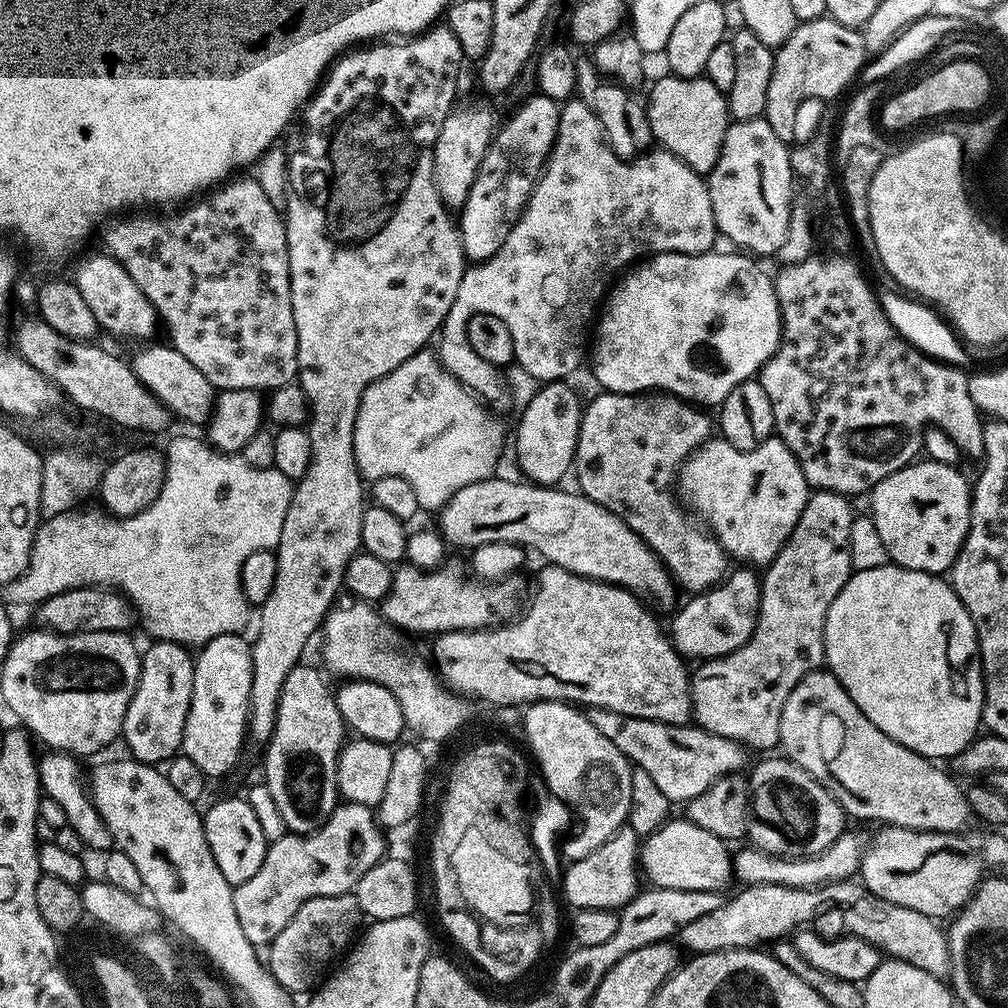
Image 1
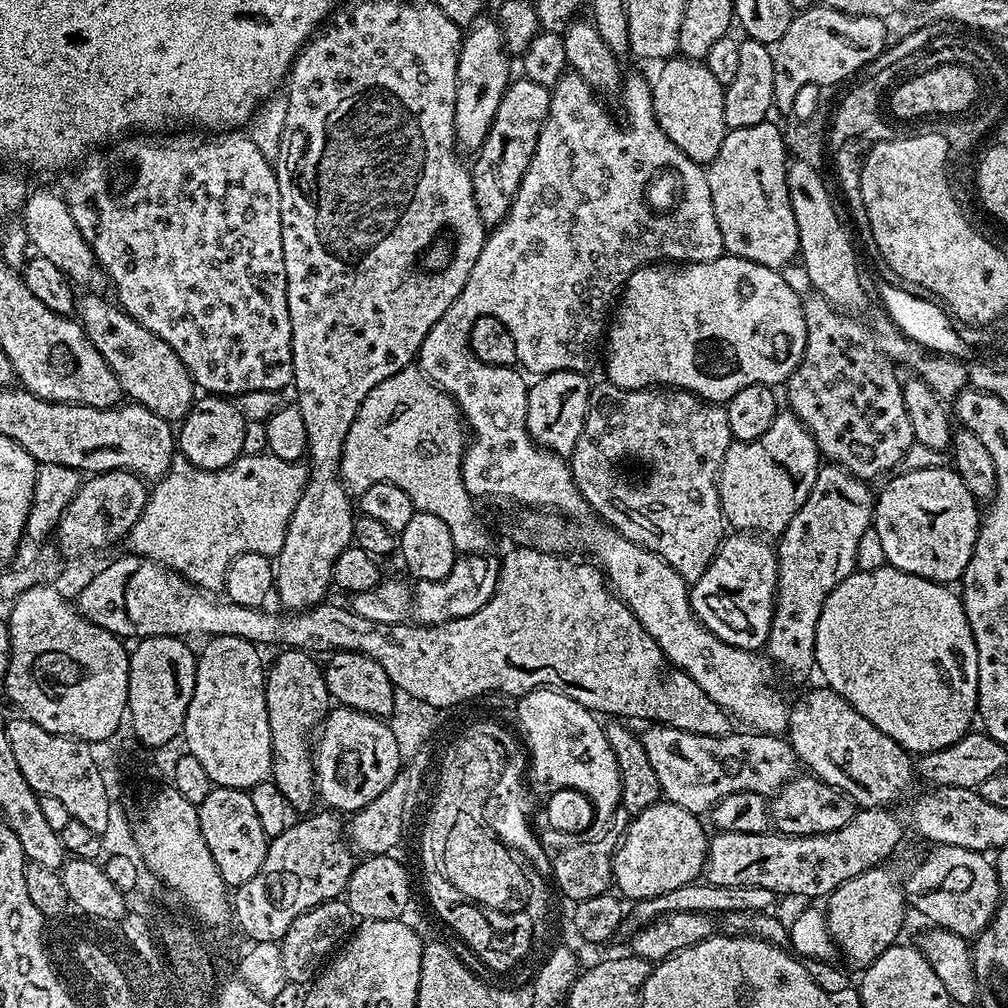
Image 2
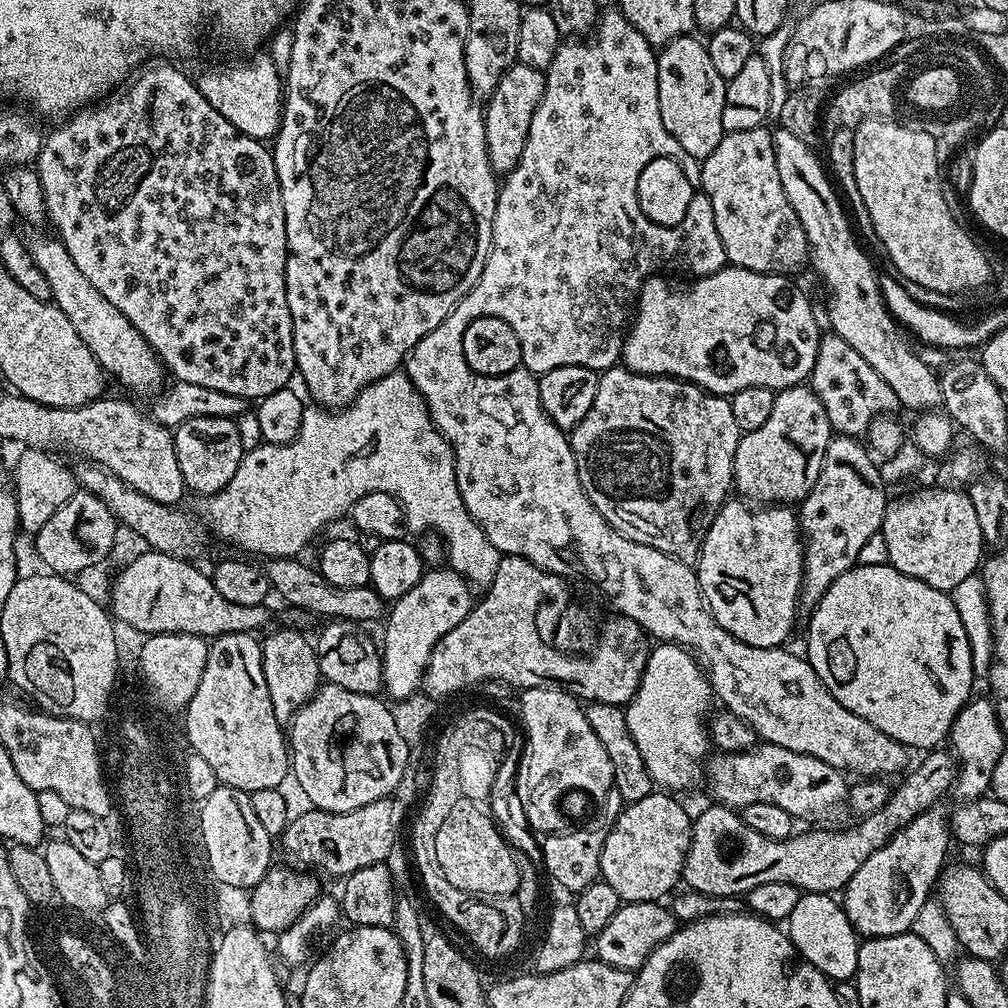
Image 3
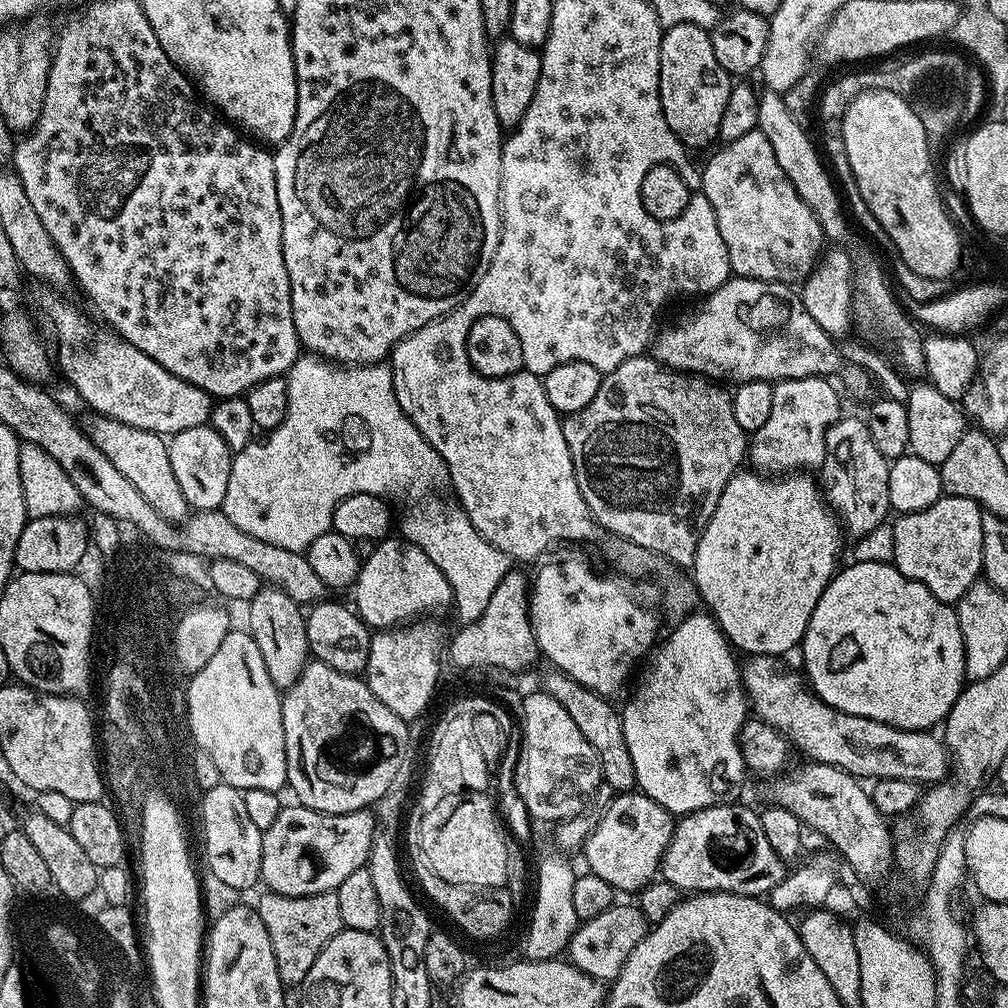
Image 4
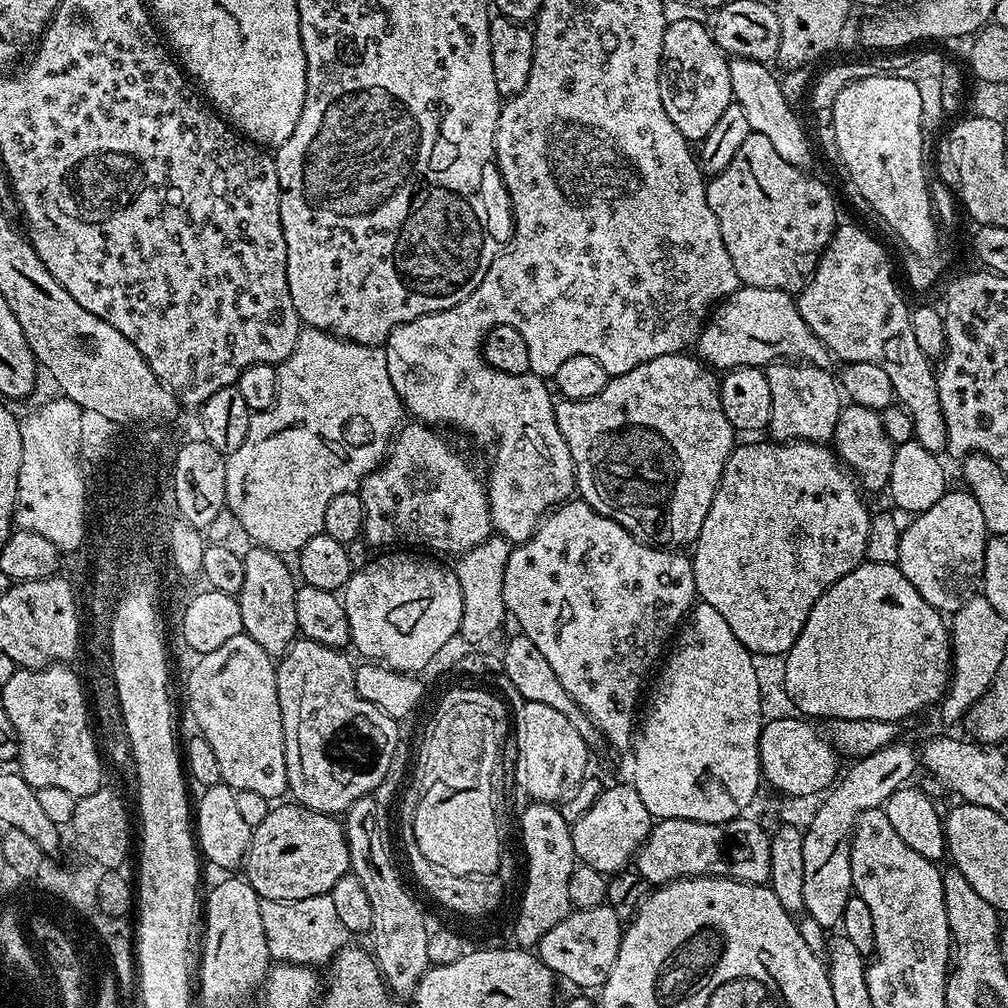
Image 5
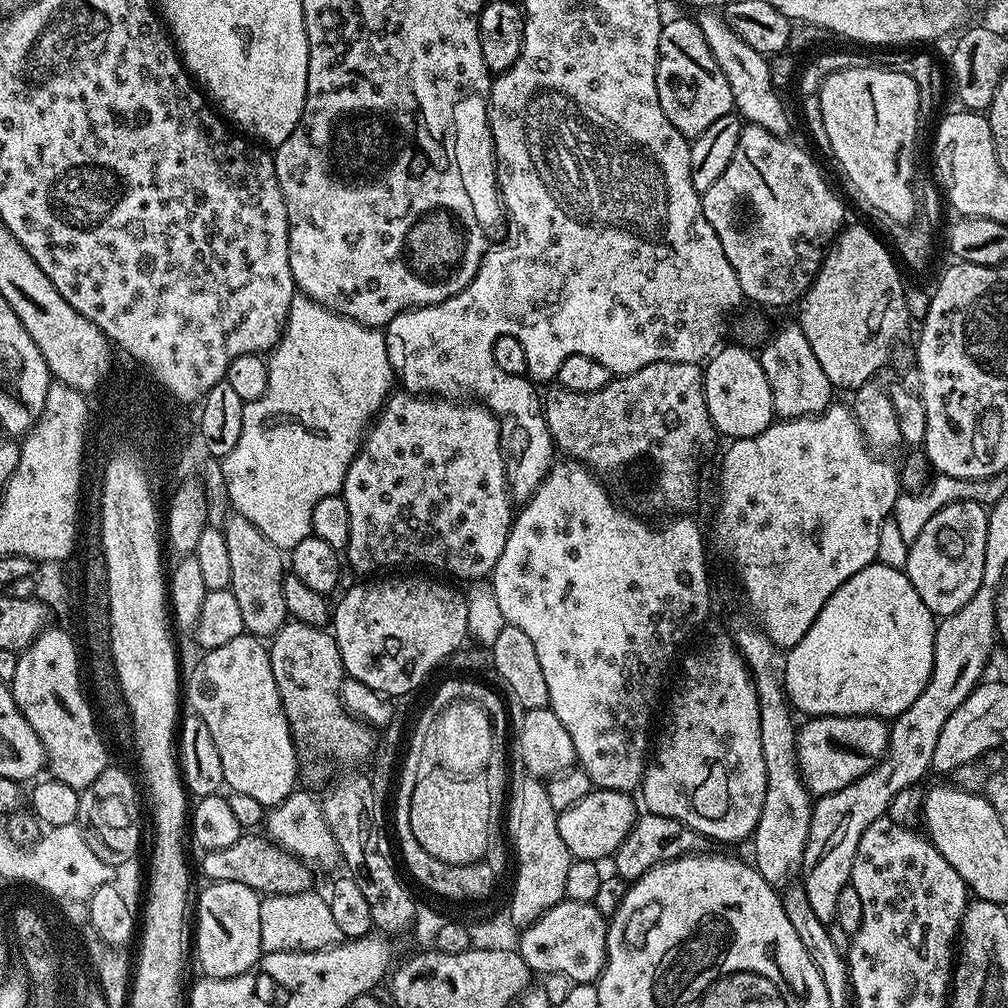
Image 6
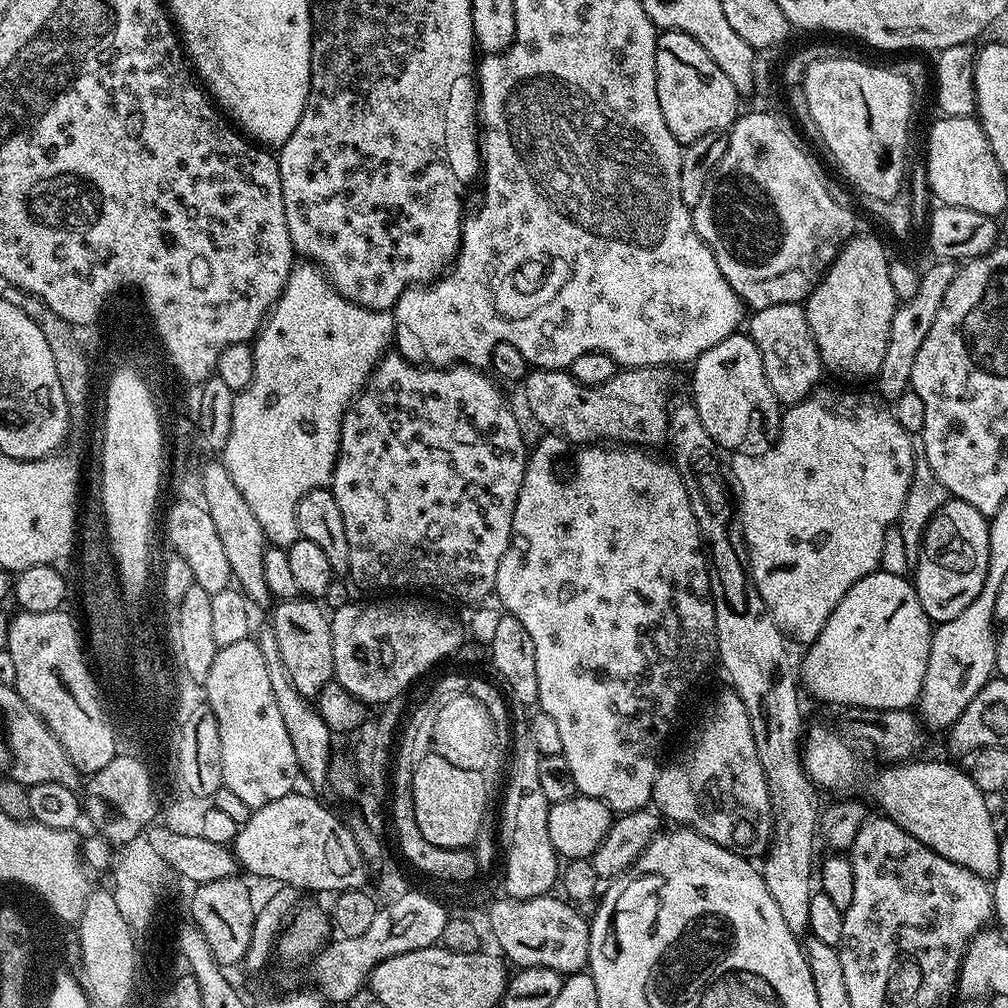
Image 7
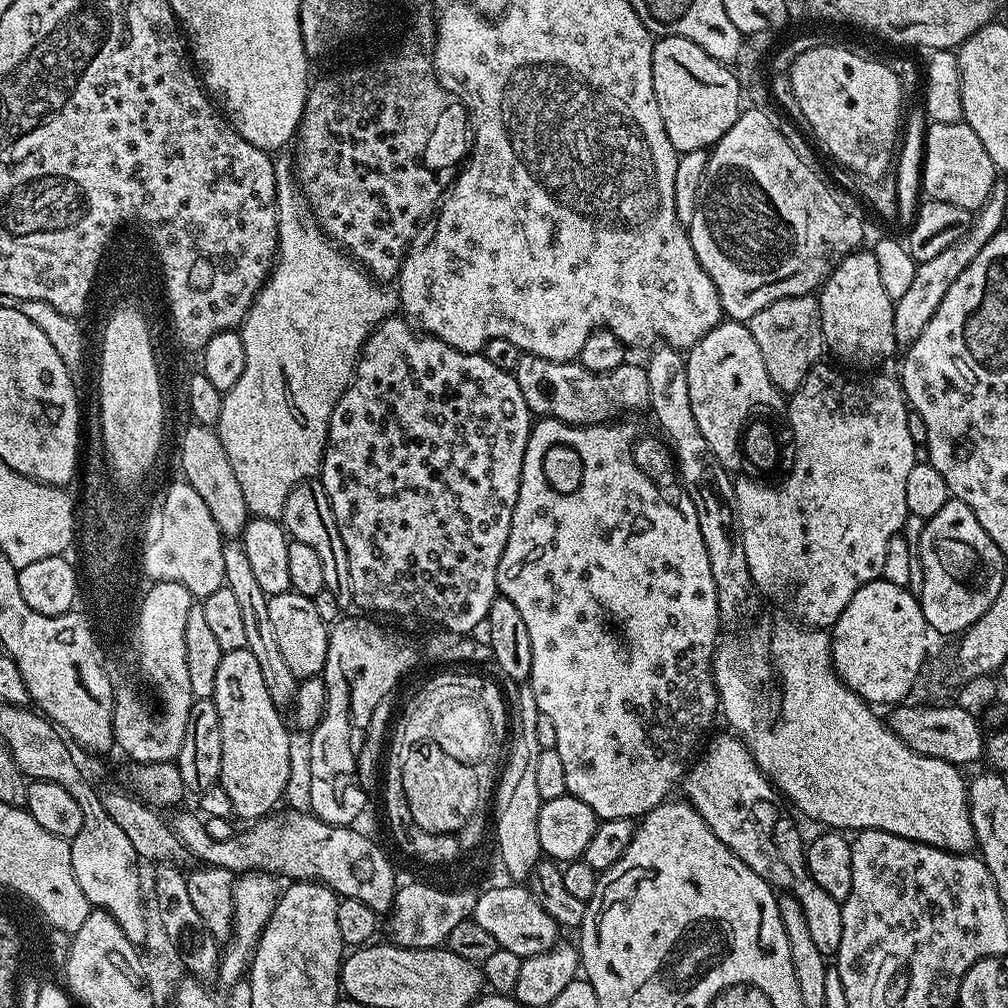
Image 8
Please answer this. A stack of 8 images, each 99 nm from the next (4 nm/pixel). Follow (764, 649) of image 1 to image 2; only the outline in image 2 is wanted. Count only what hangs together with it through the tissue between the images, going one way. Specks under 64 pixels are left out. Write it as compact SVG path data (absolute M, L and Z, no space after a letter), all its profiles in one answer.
M821 467L814 478L814 486L802 502L798 514L790 518L790 526L781 532L776 548L778 562L778 582L776 583L776 609L772 615L772 625L766 645L766 656L773 665L785 668L788 672L813 671L816 662L816 631L822 606L834 589L853 572L857 571L856 555L858 538L874 524L874 492L865 481L852 476L845 468Z

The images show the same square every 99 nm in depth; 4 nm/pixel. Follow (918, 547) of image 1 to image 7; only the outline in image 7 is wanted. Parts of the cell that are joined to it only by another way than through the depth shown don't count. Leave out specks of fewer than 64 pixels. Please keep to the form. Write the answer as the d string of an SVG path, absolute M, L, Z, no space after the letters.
M952 498L933 514L920 542L920 557L914 560L914 587L929 620L941 624L962 614L986 582L988 520L974 506Z

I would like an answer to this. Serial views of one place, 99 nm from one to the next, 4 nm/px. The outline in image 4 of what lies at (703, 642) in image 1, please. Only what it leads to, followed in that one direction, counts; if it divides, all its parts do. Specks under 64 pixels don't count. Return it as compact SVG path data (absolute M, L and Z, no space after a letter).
M737 470L726 482L726 490L722 490L722 498L718 498L718 506L714 506L714 514L710 522L706 522L706 530L702 530L702 538L698 542L698 550L694 562L690 566L690 576L696 585L699 599L710 613L713 620L720 625L724 631L724 637L733 649L748 652L749 657L753 656L778 656L783 657L784 652L788 652L792 647L799 645L803 641L810 618L814 614L814 606L818 606L818 598L826 590L826 586L836 575L838 565L841 563L840 551L844 548L845 533L842 525L836 519L835 512L824 502L822 489L815 479L812 480L808 474L780 474L773 478L768 474L761 474L756 470Z

